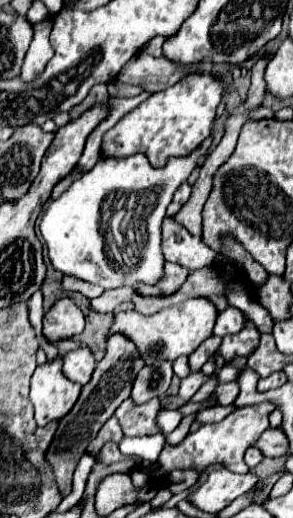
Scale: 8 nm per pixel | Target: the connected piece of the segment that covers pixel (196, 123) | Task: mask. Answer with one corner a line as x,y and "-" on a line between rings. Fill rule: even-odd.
190,74
178,84
152,94
138,108
128,112
102,138
102,158
128,158
144,152
152,166
164,166
168,158
190,156
212,132
222,86
208,74

